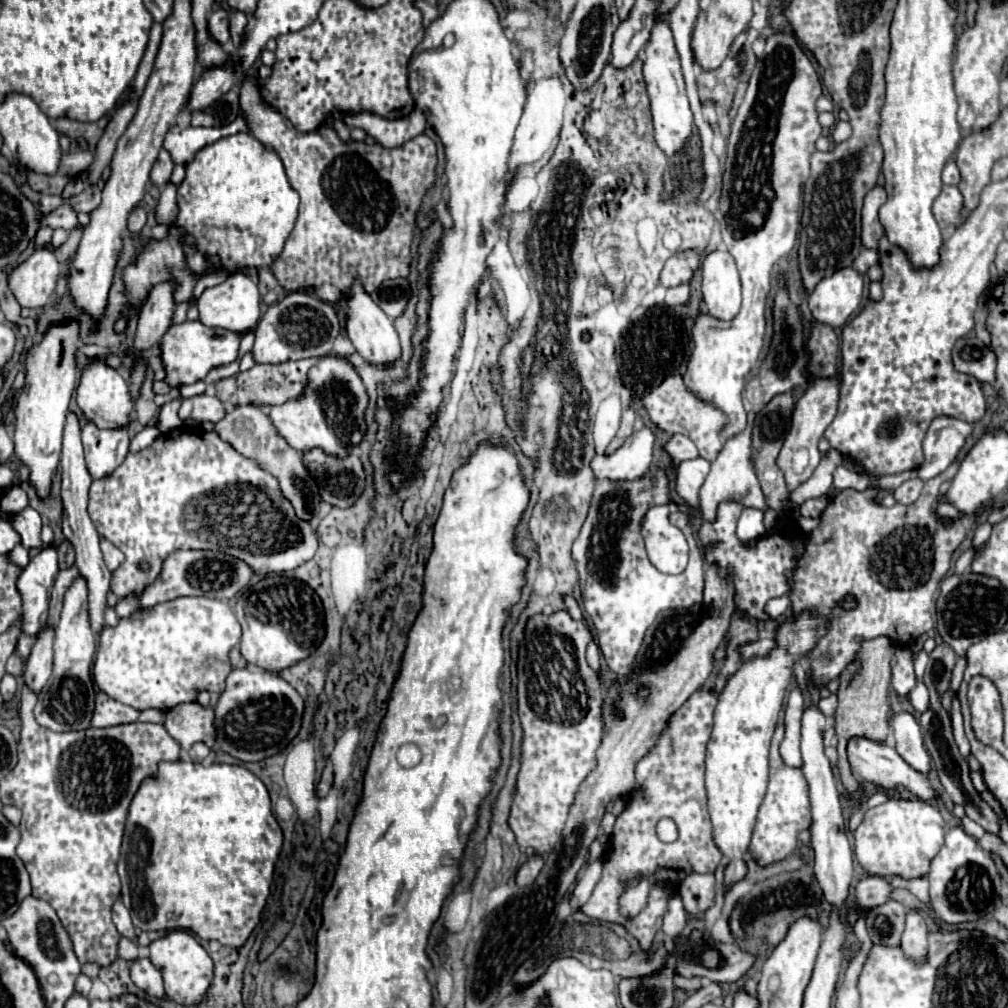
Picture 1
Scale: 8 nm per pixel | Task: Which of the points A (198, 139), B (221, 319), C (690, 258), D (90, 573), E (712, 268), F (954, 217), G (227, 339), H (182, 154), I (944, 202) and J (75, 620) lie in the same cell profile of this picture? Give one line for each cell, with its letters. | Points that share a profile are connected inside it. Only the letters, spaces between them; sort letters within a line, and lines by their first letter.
A H
B
C
D
E
F I
G
J

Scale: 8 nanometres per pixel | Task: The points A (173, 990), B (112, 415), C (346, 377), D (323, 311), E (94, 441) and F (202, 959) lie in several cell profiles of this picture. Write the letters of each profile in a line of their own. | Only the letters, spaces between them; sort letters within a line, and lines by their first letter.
A F
B
C
D
E

